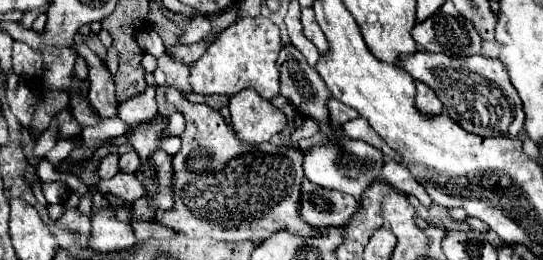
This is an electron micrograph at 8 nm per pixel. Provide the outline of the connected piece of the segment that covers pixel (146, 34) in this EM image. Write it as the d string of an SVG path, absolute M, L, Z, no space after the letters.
M141 29L141 31L137 31L135 33L135 41L137 41L137 45L145 51L145 53L151 53L151 55L155 55L155 57L161 57L161 53L163 53L163 47L161 47L161 37L155 33L155 31L151 31L151 29Z

